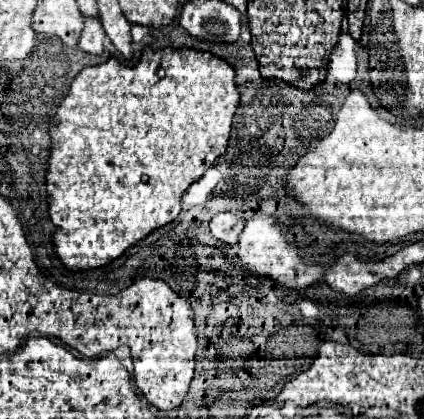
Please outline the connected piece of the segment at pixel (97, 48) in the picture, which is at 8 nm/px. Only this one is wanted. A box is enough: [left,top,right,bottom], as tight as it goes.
[78,19,106,55]

